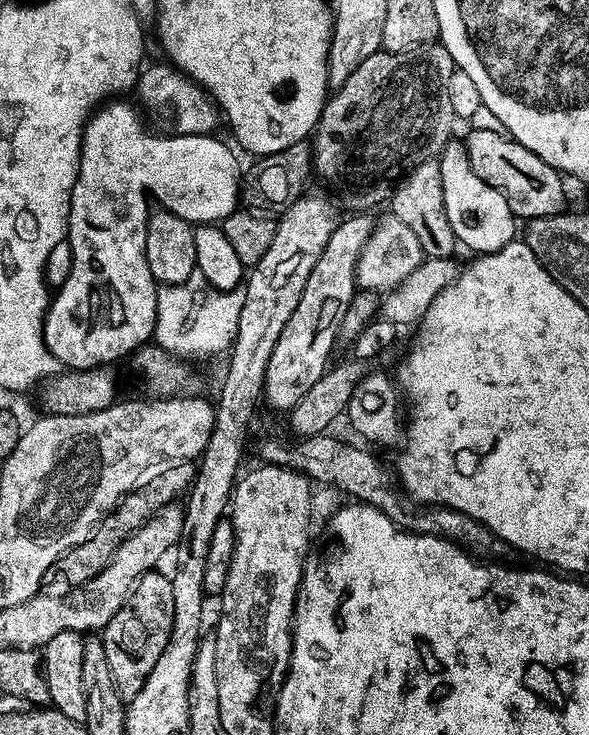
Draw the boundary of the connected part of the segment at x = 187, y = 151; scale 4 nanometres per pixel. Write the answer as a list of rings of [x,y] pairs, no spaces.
[[[116,98],[96,108],[89,117],[88,123],[84,127],[84,136],[81,138],[80,167],[74,182],[71,212],[68,215],[68,235],[66,237],[73,252],[73,266],[65,284],[55,289],[48,306],[48,315],[44,317],[44,341],[46,346],[52,351],[52,356],[68,370],[87,370],[111,365],[113,363],[111,360],[116,360],[119,356],[131,357],[136,349],[144,347],[153,339],[158,285],[155,278],[150,274],[150,266],[146,262],[146,234],[148,233],[148,218],[150,215],[148,192],[153,192],[160,200],[180,200],[181,206],[179,205],[179,207],[181,209],[212,208],[212,216],[216,219],[216,222],[223,222],[230,213],[237,211],[239,205],[236,203],[240,200],[240,164],[236,161],[235,154],[222,141],[215,140],[217,137],[212,134],[206,136],[159,134],[160,136],[155,136],[144,125],[145,117],[135,107],[132,109],[124,100],[126,99]]]

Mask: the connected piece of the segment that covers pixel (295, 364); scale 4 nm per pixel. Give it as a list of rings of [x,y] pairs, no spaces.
[[[352,214],[349,217],[349,220],[341,219],[334,234],[330,234],[330,242],[326,242],[322,258],[318,258],[314,270],[310,270],[302,298],[298,298],[298,306],[294,306],[290,322],[282,326],[274,354],[270,354],[263,399],[268,400],[269,406],[277,408],[281,414],[287,414],[294,406],[298,406],[306,390],[310,390],[310,386],[314,386],[314,382],[318,382],[318,378],[322,378],[328,371],[328,359],[332,356],[332,348],[337,347],[336,339],[342,326],[342,317],[346,315],[346,306],[350,306],[350,298],[354,298],[358,291],[356,263],[371,236],[374,220],[368,214]]]

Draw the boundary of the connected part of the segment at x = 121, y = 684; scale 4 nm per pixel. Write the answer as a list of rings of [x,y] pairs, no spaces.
[[[160,570],[146,573],[128,601],[110,618],[110,622],[102,629],[102,639],[106,650],[106,662],[110,662],[110,674],[114,678],[114,686],[125,702],[132,700],[146,686],[146,678],[150,678],[150,670],[154,670],[154,662],[162,658],[162,650],[166,650],[166,642],[170,642],[170,630],[174,626],[174,590],[172,581]]]

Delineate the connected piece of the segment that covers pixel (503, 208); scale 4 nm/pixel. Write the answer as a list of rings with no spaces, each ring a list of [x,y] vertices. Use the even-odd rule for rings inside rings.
[[[456,138],[449,140],[438,159],[442,170],[442,198],[446,198],[446,218],[450,218],[457,241],[463,247],[465,244],[472,254],[487,254],[509,247],[518,236],[517,217],[512,215],[510,206],[506,206],[506,198],[474,174],[463,143]]]

